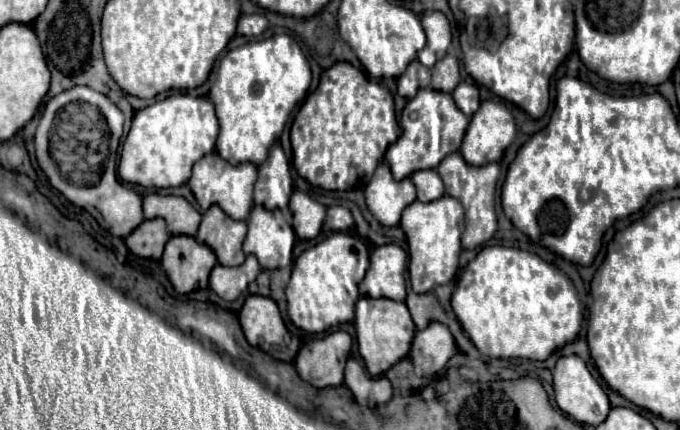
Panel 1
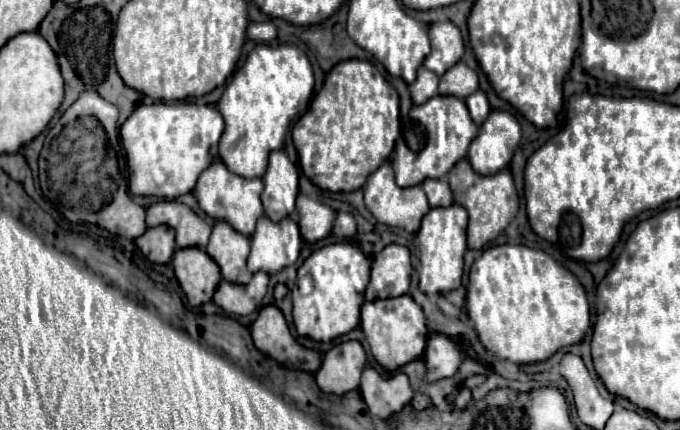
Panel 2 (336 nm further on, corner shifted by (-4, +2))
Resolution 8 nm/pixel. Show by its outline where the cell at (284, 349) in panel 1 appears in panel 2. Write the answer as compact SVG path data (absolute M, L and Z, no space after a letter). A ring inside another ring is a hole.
M263 307L251 325L255 347L267 357L275 359L285 369L301 369L315 373L321 367L321 355L299 345L287 327L283 313L275 307Z

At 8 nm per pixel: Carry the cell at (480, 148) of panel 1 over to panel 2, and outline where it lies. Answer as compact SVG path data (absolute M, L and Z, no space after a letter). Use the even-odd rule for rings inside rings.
M491 111L469 147L469 161L479 175L495 175L505 169L521 141L521 127L507 111Z

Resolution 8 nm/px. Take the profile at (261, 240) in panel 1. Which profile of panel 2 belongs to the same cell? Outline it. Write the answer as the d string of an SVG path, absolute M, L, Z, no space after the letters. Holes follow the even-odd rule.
M269 217L257 221L257 229L251 235L251 255L247 259L247 269L251 273L265 271L277 273L293 265L301 251L299 227L291 219L273 223Z

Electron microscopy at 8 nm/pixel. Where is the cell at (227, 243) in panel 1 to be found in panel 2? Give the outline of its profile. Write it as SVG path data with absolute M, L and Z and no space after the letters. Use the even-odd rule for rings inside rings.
M217 221L207 245L207 255L219 265L227 283L245 285L253 277L245 265L249 257L249 237L237 233L229 223Z

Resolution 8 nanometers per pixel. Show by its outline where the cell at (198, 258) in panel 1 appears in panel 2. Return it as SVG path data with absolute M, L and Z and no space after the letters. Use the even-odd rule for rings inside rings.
M187 247L179 249L173 255L173 269L175 277L181 283L183 293L187 295L189 305L201 307L211 301L215 287L221 281L221 273L217 263L205 255L203 249L197 247Z

